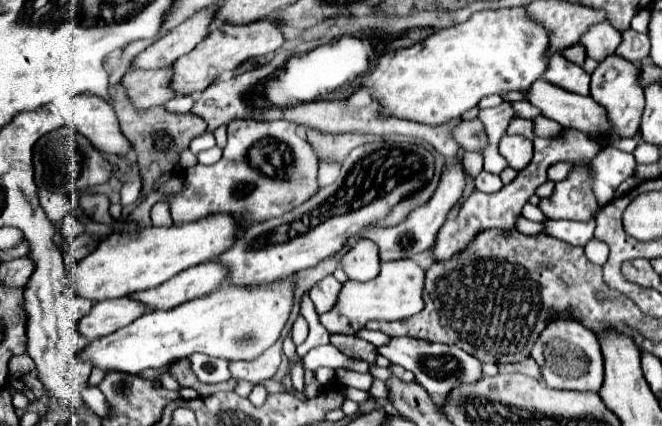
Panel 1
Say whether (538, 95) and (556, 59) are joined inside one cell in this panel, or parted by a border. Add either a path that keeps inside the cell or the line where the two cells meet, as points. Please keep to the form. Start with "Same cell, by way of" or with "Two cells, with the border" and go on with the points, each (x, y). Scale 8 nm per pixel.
Two cells, with the border (542, 77), (545, 80), (547, 80), (547, 82), (553, 83), (555, 86), (559, 86), (559, 88), (564, 88), (569, 92), (581, 96), (590, 95)

